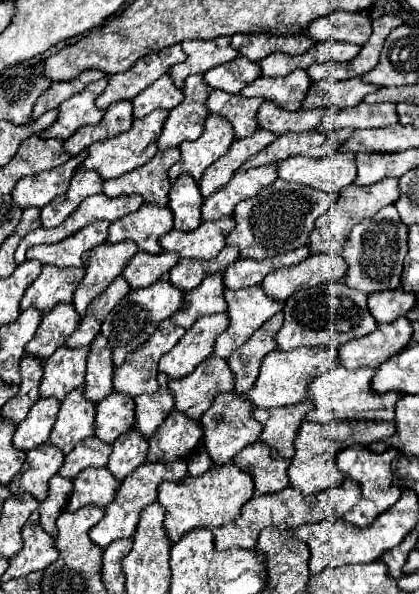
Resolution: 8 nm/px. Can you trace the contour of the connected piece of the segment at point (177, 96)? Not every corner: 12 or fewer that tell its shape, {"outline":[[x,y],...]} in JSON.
{"outline":[[167,74],[131,100],[133,118],[183,100]]}

